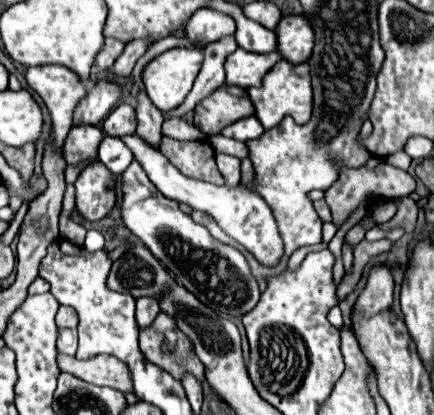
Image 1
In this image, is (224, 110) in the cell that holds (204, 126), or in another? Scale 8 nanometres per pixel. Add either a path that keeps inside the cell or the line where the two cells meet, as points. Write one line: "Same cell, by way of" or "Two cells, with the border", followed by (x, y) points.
Same cell, by way of (215, 114)

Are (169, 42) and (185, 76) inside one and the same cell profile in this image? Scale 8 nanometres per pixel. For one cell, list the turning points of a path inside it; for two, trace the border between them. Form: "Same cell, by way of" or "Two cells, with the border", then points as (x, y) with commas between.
Two cells, with the border (149, 64), (153, 58), (157, 58), (159, 54), (163, 54), (163, 52), (167, 52), (171, 48), (181, 48), (181, 46), (184, 48), (197, 47)

